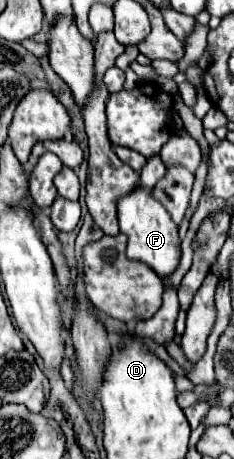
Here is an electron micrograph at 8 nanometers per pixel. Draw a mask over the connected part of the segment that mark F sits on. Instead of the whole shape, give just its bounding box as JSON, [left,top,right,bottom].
[117,188,181,278]

